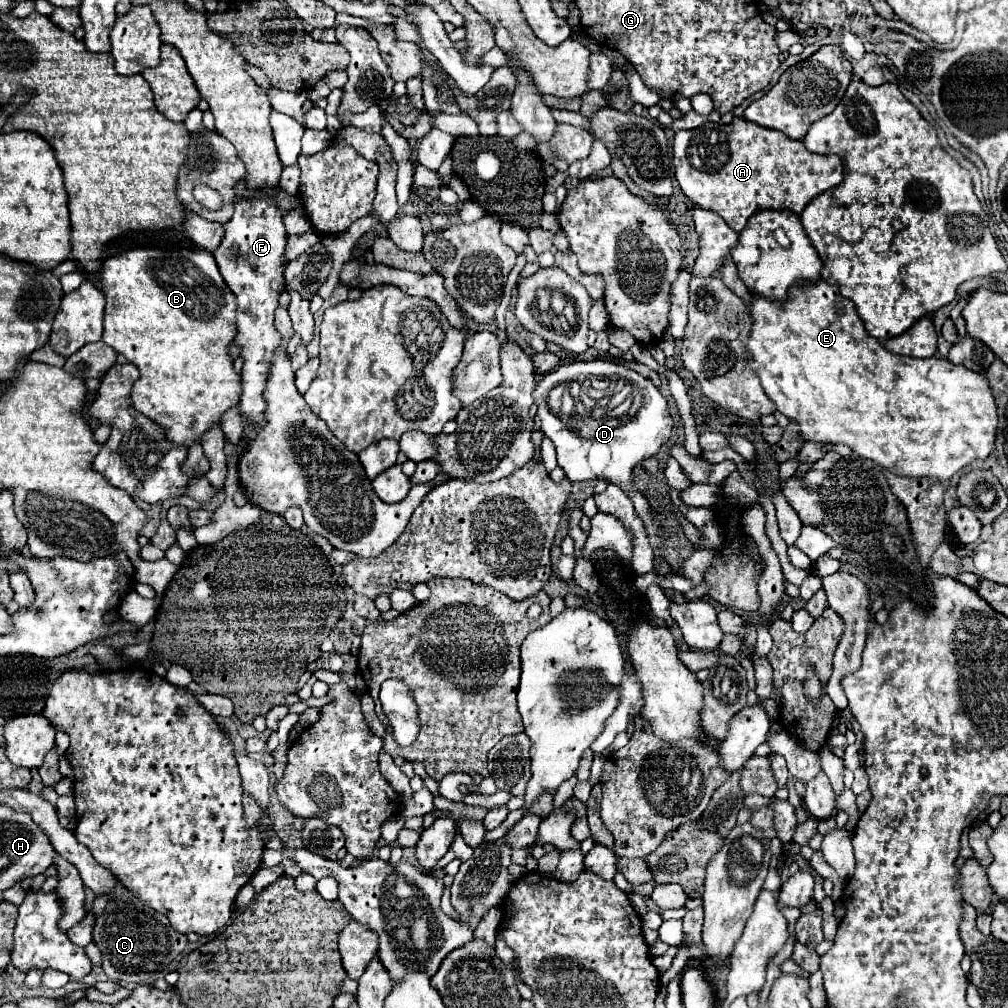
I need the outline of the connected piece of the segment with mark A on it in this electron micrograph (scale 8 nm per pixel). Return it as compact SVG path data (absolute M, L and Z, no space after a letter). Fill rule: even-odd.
M735 116L731 124L709 124L705 128L677 132L673 140L673 166L681 192L699 208L719 214L737 232L741 232L747 218L759 210L771 208L799 214L815 196L835 188L843 180L843 164L839 156L811 154L801 140L791 140L779 130L767 130L739 116Z

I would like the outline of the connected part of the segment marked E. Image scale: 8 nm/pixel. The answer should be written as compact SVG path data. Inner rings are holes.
M819 280L817 284L809 284L809 286L793 286L789 290L789 300L779 308L779 304L771 304L771 300L761 300L759 296L753 296L753 306L751 306L751 336L747 342L747 352L749 352L749 364L751 368L759 374L761 386L765 388L765 394L775 402L777 410L781 414L785 414L787 418L795 420L801 428L801 436L805 440L811 442L821 442L821 444L845 444L849 446L855 454L873 460L875 464L883 466L885 470L897 474L897 476L905 476L905 478L933 478L937 482L947 482L951 480L959 470L963 470L965 466L969 466L975 460L987 460L989 454L995 450L995 434L997 434L997 404L995 398L991 394L989 382L965 368L965 366L957 366L953 362L949 362L947 358L909 358L909 356L899 356L899 354L891 354L887 352L877 340L873 340L873 336L869 336L863 328L861 318L857 316L855 304L849 298L843 298L841 294L835 292L835 288L829 288L829 284L825 284L825 280Z

